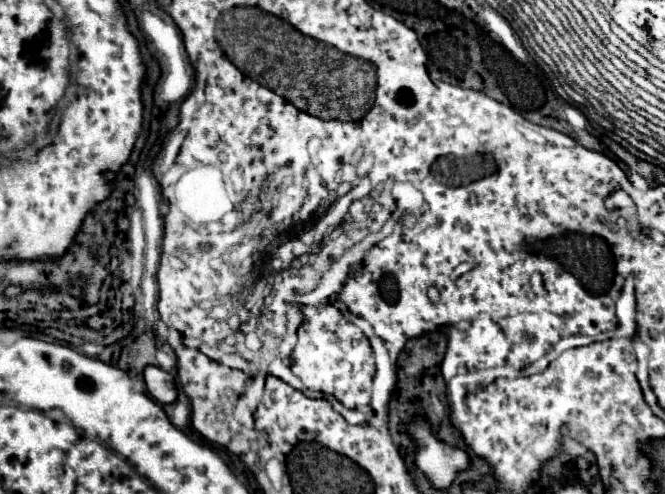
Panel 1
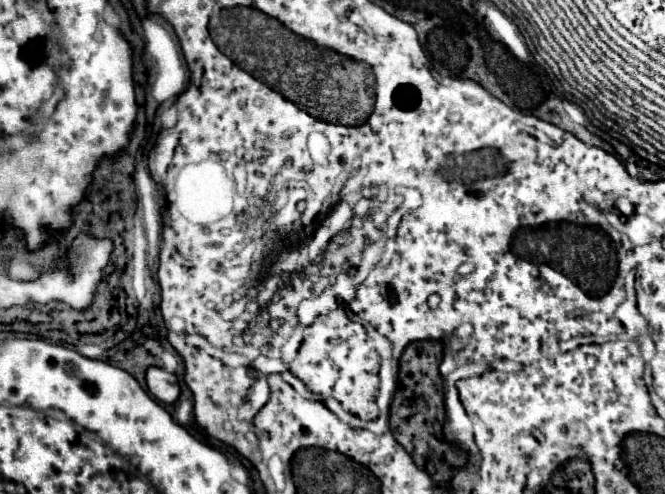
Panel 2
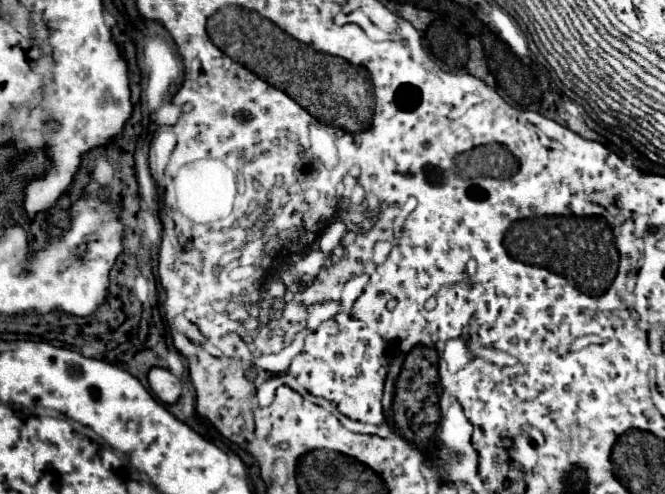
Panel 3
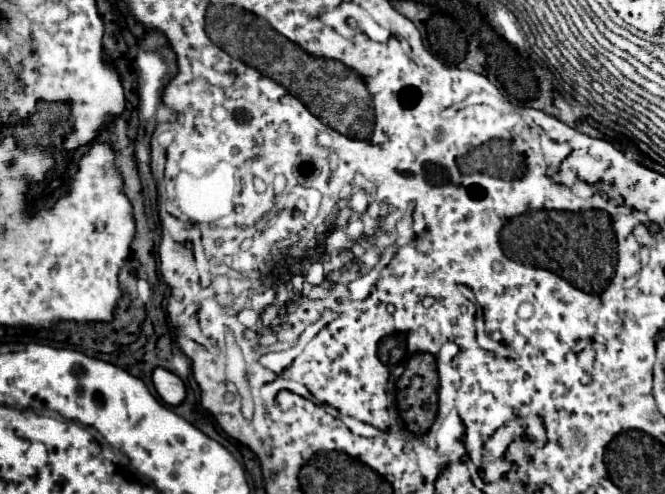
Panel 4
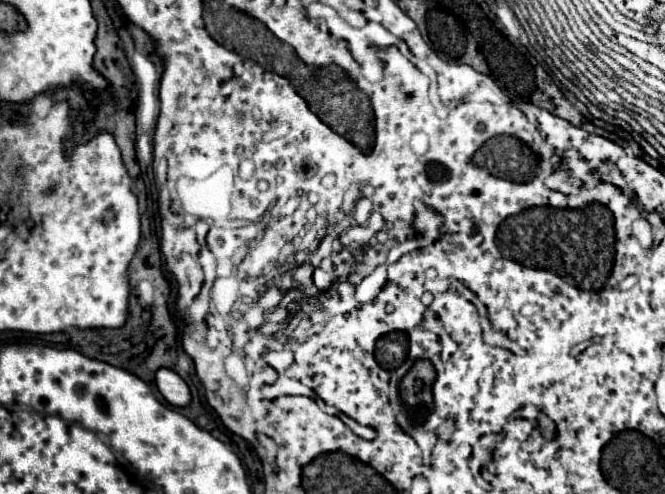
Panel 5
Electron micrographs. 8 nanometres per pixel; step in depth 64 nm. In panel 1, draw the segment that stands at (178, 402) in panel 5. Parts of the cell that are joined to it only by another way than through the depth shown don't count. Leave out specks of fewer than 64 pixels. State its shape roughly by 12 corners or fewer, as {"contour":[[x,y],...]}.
{"contour":[[158,366],[144,370],[152,398],[172,404],[178,396],[174,376]]}

